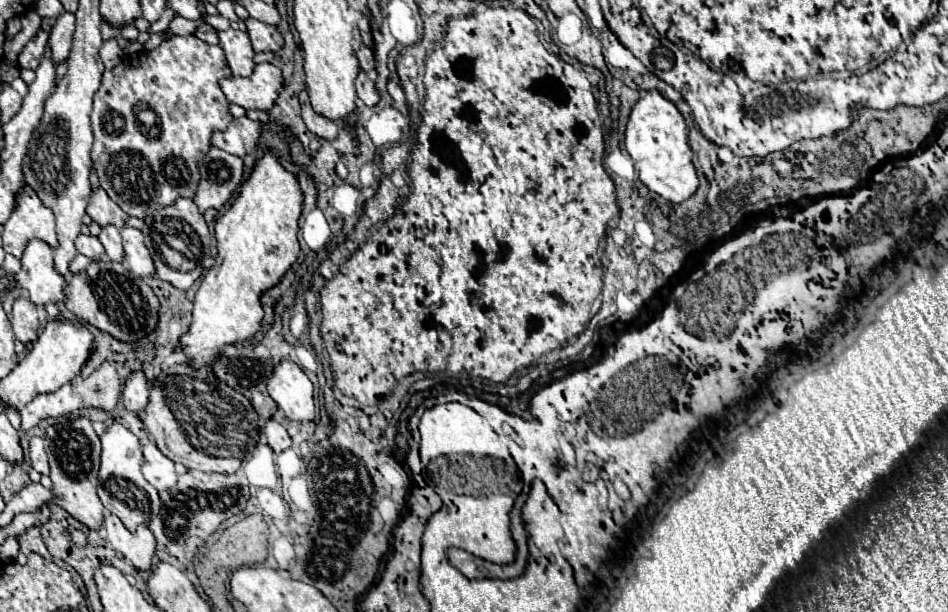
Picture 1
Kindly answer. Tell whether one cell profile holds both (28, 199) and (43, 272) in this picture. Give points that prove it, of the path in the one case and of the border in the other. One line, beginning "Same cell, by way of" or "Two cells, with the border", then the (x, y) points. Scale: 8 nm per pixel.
Two cells, with the border (21, 260), (30, 240), (43, 240), (50, 248), (54, 249)

